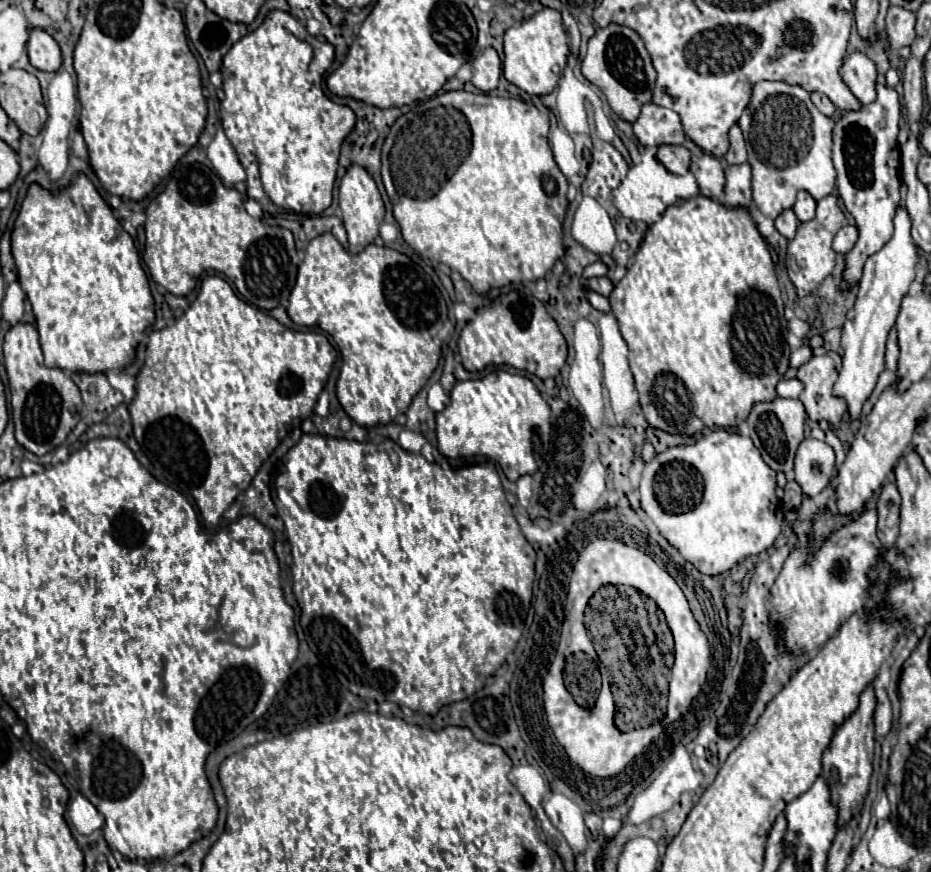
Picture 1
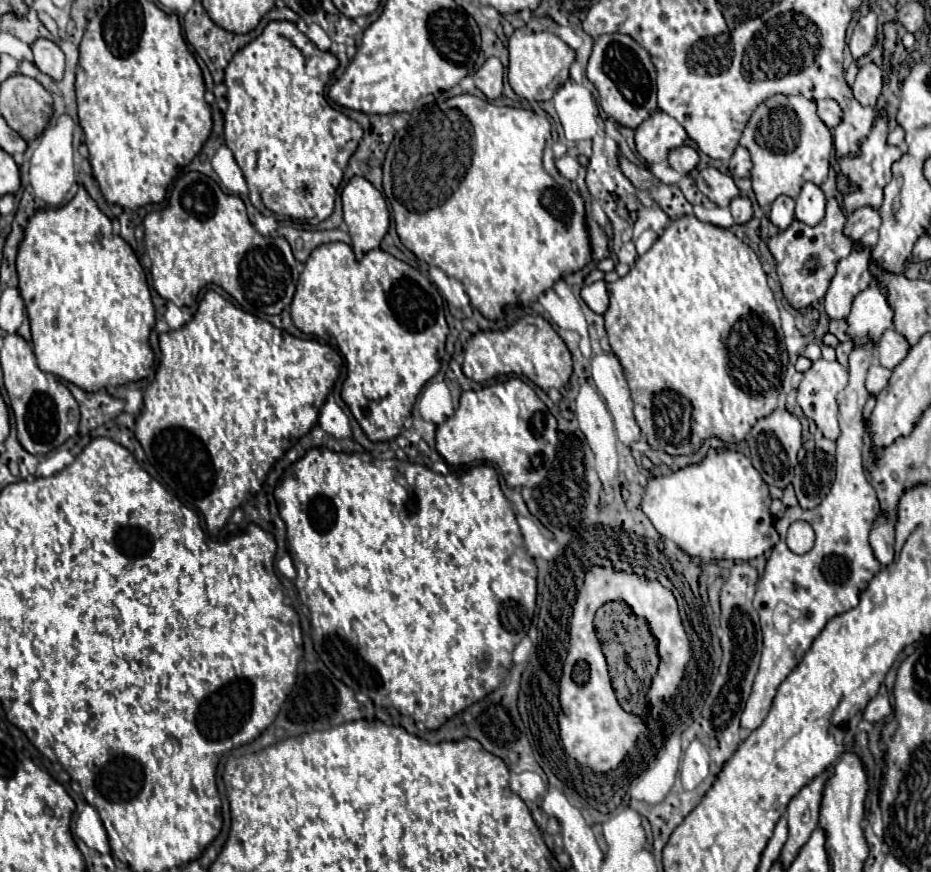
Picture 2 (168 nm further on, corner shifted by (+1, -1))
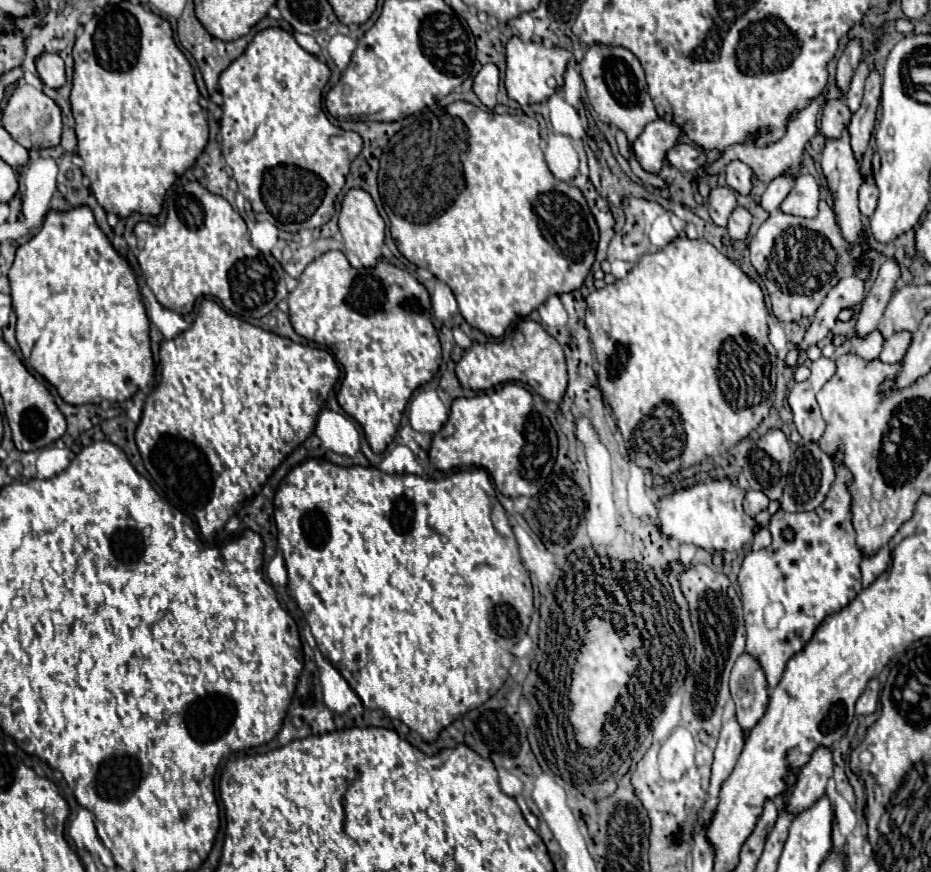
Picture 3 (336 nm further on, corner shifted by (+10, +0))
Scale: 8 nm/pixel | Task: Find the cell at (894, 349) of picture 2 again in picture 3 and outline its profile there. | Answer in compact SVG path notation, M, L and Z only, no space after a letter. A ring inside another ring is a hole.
M896 332L892 334L888 340L884 340L882 352L880 352L880 360L886 364L896 364L904 358L908 346L910 346L912 334L910 332Z

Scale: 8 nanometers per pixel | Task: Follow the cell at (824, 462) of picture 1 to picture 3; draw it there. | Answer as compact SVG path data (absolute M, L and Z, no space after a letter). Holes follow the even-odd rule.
M816 442L798 444L792 456L792 462L790 462L790 474L786 480L784 496L780 500L782 508L786 512L808 512L808 510L818 508L824 502L824 496L828 494L832 480L834 480L832 458L826 456L826 452L822 452Z

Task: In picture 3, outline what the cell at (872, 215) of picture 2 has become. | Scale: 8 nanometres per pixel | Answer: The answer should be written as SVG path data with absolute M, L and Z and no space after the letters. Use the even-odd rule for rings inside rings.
M862 184L860 188L860 214L868 220L878 204L878 188L874 184Z

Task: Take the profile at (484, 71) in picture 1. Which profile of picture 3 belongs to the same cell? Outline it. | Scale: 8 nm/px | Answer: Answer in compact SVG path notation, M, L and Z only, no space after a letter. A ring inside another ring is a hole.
M484 64L482 70L474 78L474 92L482 100L484 106L494 108L496 106L496 94L498 94L498 82L500 82L500 72L496 64Z

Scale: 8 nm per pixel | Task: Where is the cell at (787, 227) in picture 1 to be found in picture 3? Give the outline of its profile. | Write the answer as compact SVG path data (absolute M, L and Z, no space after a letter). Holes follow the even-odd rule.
M780 176L776 180L772 180L766 188L766 192L762 194L762 202L760 206L766 210L766 212L774 212L780 208L780 204L784 202L784 198L788 196L788 192L792 190L794 186L794 180L786 178L786 176Z

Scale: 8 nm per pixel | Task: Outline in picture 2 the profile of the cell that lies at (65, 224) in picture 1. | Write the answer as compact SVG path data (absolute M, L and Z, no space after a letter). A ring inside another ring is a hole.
M79 187L77 195L63 207L41 209L29 219L25 239L19 245L17 273L39 369L91 393L109 385L117 387L139 381L149 375L155 361L149 347L149 333L155 327L155 309L145 271L133 249L121 237L113 235L109 217L99 211L97 203L83 187Z

